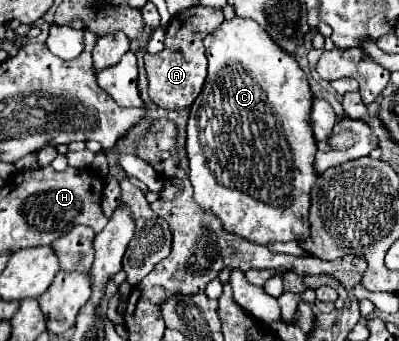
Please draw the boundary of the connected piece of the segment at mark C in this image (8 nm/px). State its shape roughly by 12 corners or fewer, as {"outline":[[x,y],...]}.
{"outline":[[234,16],[204,42],[194,200],[256,244],[308,238],[302,68]]}

